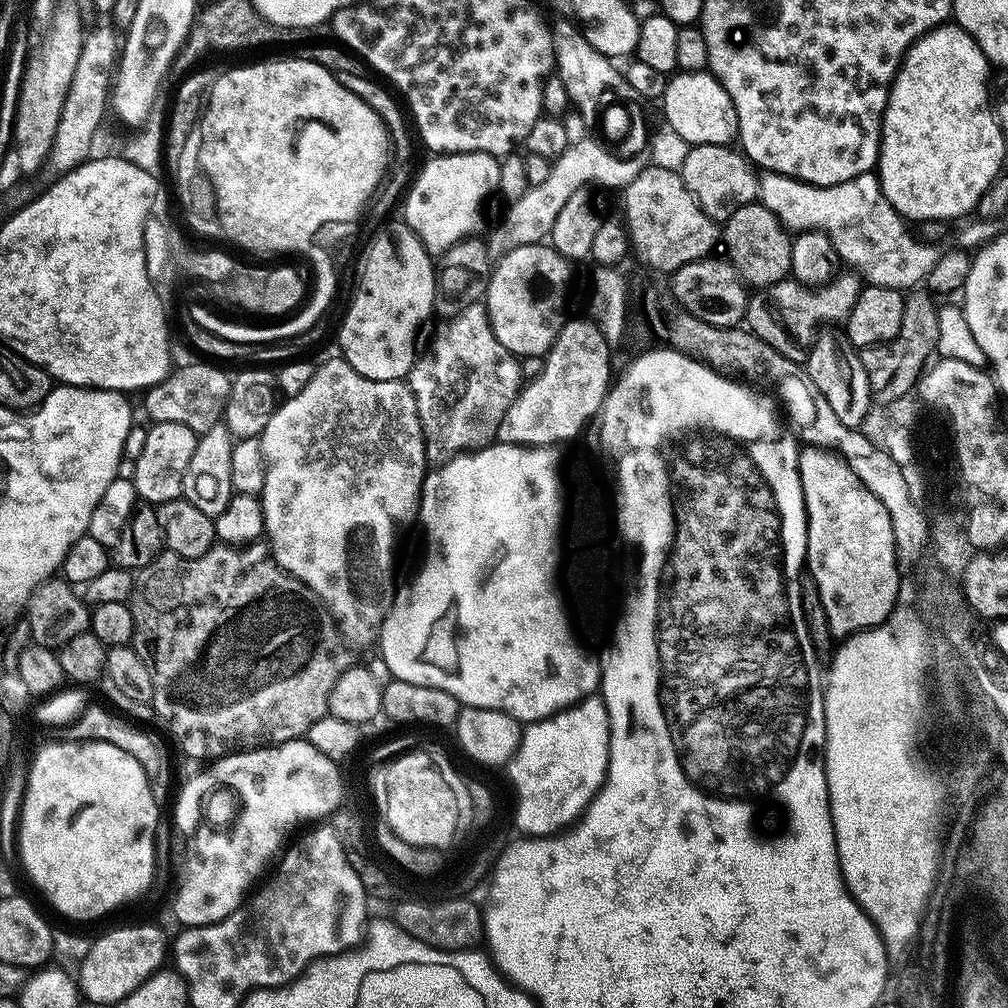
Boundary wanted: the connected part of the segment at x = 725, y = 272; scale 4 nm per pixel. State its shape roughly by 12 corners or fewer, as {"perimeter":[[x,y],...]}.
{"perimeter":[[727,258],[671,273],[671,295],[694,318],[734,328],[750,288]]}

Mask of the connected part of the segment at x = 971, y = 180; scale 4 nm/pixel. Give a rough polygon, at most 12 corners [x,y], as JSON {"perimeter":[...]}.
{"perimeter":[[949,22],[888,89],[878,175],[909,222],[976,212],[1006,142]]}

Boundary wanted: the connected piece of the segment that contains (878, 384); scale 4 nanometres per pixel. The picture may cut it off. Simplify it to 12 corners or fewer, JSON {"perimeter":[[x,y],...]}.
{"perimeter":[[918,292],[904,301],[889,344],[866,350],[877,405],[915,389],[937,351],[939,311]]}

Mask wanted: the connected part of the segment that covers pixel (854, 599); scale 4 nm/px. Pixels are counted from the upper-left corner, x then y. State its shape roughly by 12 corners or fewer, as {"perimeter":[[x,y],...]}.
{"perimeter":[[841,456],[798,471],[806,570],[829,630],[883,624],[901,599],[885,506]]}

